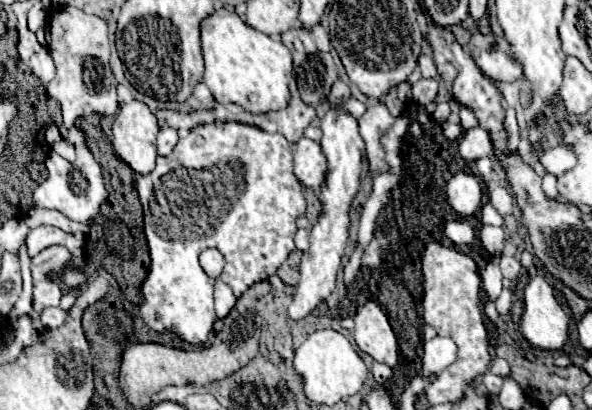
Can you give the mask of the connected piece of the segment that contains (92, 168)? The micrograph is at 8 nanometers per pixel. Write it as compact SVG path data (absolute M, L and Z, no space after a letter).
M83 149L83 153L79 153L75 161L67 161L57 153L49 153L45 165L47 165L49 177L43 183L39 183L39 187L35 189L35 195L33 195L35 205L57 209L73 221L91 225L91 221L95 221L97 217L97 209L105 203L105 197L107 197L101 165L93 159L93 155L87 149Z

